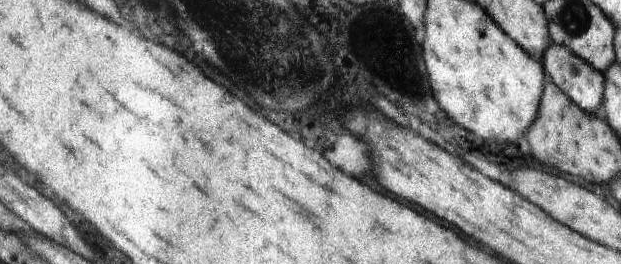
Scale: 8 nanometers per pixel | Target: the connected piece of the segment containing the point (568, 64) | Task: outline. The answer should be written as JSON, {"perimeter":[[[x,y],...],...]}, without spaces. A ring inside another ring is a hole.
{"perimeter":[[[549,43],[548,48],[544,51],[542,60],[544,61],[545,71],[549,74],[550,81],[560,86],[582,110],[596,116],[604,116],[601,107],[605,91],[603,73],[589,65],[577,54],[574,54],[574,51],[570,50],[566,45]]]}

